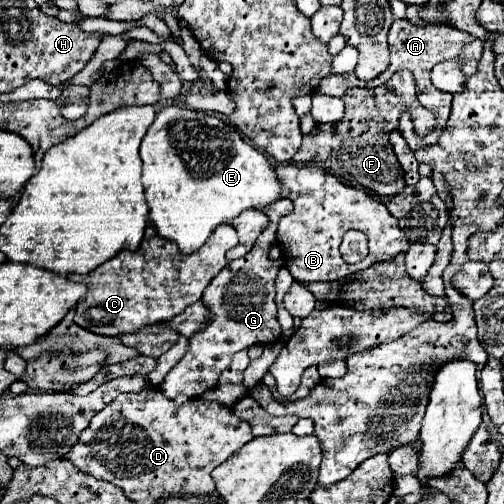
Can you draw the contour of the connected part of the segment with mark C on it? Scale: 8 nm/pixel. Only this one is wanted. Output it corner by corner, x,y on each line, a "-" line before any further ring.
219,225
209,241
191,255
181,255
173,241
151,237
137,251
119,251
113,259
87,275
69,275
69,279
87,285
87,295
77,303
75,323
97,335
117,337
135,333
147,325
171,321
189,305
201,299
211,279
227,265
225,253
239,243
231,225

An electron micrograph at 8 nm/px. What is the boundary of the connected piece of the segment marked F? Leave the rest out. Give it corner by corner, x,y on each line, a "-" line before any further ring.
407,70
396,72
386,85
375,89
351,89
343,97
345,117
339,123
317,125
303,137
301,149
293,161
303,165
317,165
327,173
333,173
345,185
373,191
381,197
393,197
405,189
405,171
397,161
393,147
389,145
389,131
397,129
399,113
409,111
419,137
425,137
435,127
435,113
419,107
415,100
415,81

